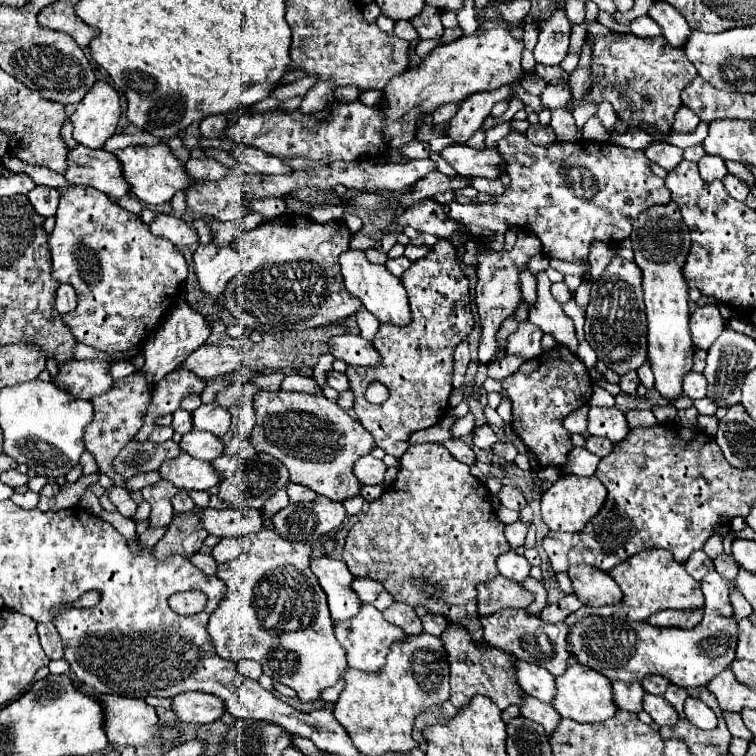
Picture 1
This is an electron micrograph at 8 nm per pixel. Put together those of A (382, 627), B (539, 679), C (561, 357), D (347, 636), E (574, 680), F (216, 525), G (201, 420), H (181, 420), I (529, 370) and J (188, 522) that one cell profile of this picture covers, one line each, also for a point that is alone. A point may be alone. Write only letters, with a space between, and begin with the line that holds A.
A D
B
C I
E
F
G
H
J

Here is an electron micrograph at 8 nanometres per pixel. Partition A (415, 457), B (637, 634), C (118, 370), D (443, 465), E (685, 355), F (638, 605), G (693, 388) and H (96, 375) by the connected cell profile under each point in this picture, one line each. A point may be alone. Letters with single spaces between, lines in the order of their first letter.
A D
B
C
E
F
G
H

